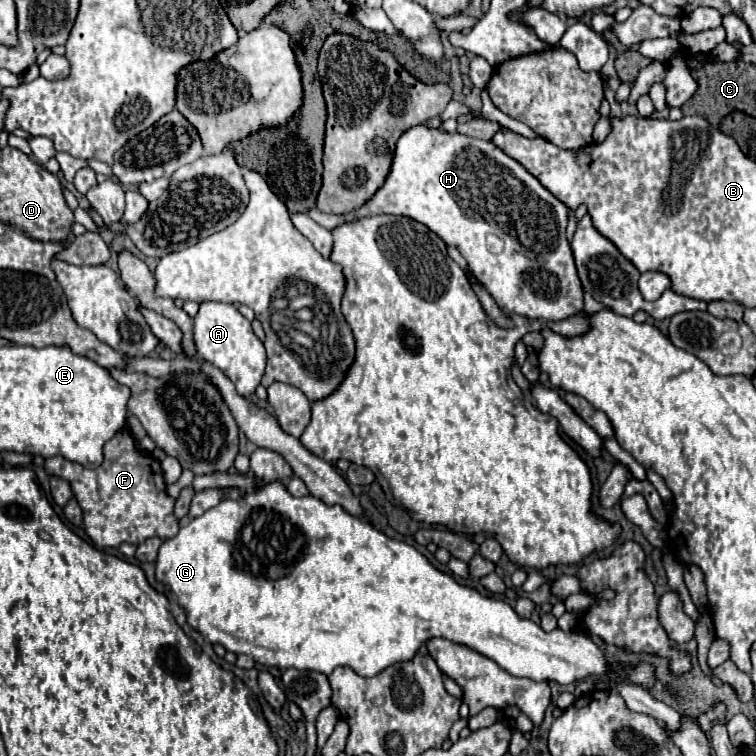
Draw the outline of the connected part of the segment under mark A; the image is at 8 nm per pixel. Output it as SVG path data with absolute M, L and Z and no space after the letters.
M200 303L200 311L194 317L194 343L198 355L218 367L236 387L242 397L254 395L266 367L266 351L262 341L254 335L250 321L234 307L226 303Z

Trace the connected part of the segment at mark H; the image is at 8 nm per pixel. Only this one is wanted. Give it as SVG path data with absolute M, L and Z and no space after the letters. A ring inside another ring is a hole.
M416 125L412 129L408 129L398 145L396 145L396 153L394 153L394 161L392 161L392 171L386 179L386 183L376 191L376 195L364 203L358 209L360 217L372 217L372 215L402 215L402 217L410 217L422 225L426 225L430 231L434 231L444 243L458 247L458 251L462 253L462 257L466 259L470 271L476 275L476 279L488 289L488 293L492 295L492 299L510 315L522 315L526 319L540 319L540 321L562 321L568 319L576 313L582 313L584 309L584 291L576 273L576 265L574 265L574 257L572 257L572 249L570 243L566 239L566 223L568 223L568 207L558 201L548 189L544 189L540 185L540 181L530 175L518 161L514 161L512 157L508 157L502 149L498 149L492 141L482 141L482 139L472 139L460 133L444 133L442 129L428 129L424 125Z

